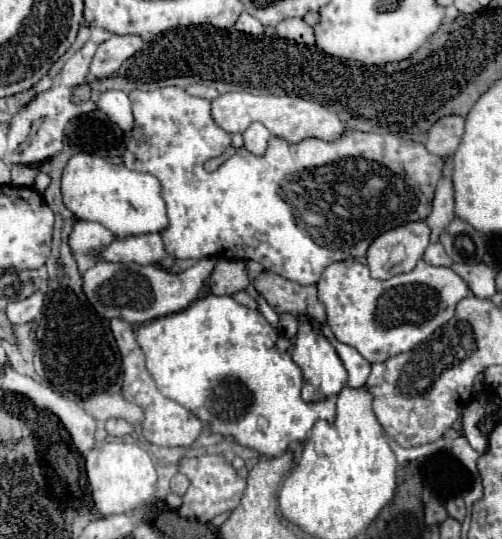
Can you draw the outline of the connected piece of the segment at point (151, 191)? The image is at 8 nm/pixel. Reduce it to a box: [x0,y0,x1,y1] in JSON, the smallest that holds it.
[62,153,168,239]

